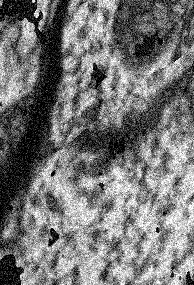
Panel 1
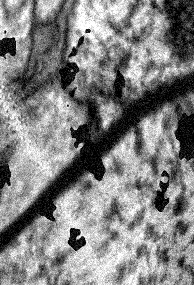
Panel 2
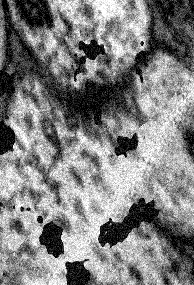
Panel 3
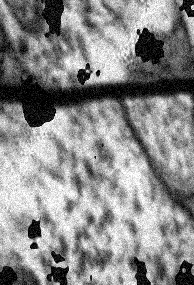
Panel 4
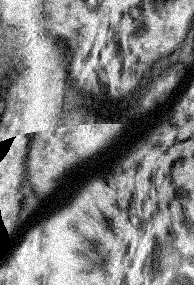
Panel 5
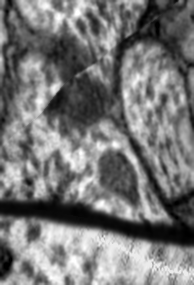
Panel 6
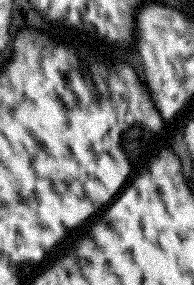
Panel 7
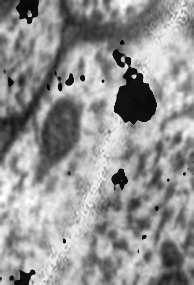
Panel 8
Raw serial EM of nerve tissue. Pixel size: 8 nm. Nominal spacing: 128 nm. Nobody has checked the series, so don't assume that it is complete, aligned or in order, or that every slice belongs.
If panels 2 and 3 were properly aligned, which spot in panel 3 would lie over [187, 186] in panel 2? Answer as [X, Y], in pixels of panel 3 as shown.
[7, 192]

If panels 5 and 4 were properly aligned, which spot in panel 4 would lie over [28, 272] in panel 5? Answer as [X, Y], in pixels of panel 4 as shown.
[166, 274]

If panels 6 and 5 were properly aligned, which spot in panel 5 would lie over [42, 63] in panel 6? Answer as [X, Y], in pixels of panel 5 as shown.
[160, 64]

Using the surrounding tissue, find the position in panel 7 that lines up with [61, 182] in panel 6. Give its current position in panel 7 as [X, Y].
[82, 151]

